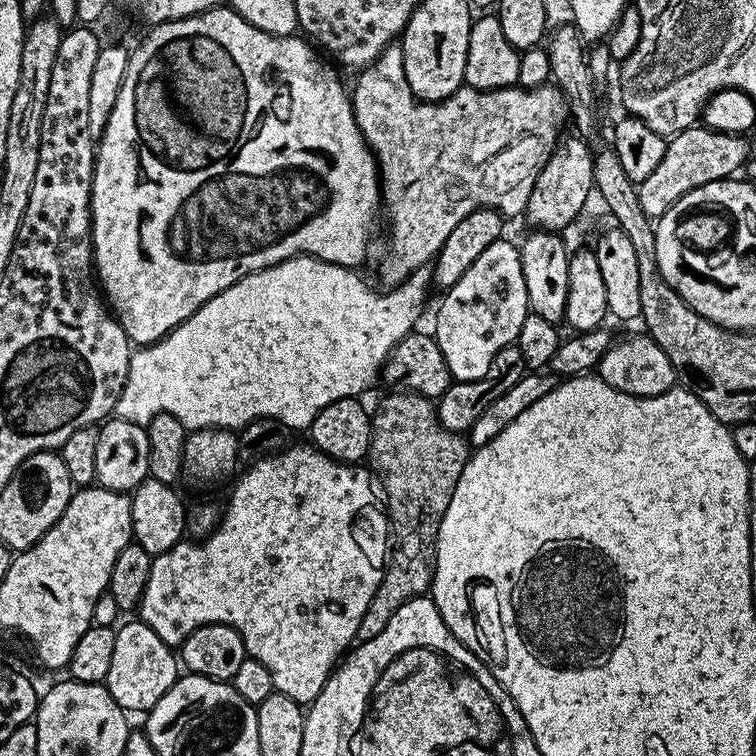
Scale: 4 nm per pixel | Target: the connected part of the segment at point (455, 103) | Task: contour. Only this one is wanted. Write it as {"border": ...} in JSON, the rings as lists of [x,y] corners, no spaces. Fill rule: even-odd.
{"border":[[[393,42],[382,50],[382,54],[374,63],[366,68],[359,69],[356,80],[356,89],[351,89],[350,99],[354,118],[360,127],[360,133],[364,135],[364,140],[371,148],[373,156],[376,158],[376,167],[380,177],[382,189],[382,208],[388,211],[388,249],[384,252],[384,257],[380,260],[376,272],[380,275],[381,285],[395,286],[405,283],[414,270],[425,267],[440,251],[441,246],[450,238],[450,230],[458,226],[472,212],[477,212],[480,208],[495,208],[501,216],[511,218],[525,211],[528,206],[528,196],[532,193],[534,177],[538,169],[545,164],[552,155],[553,148],[558,143],[556,131],[563,126],[564,120],[569,119],[570,111],[568,102],[564,99],[563,93],[551,82],[539,85],[536,88],[524,88],[513,86],[511,88],[491,88],[489,92],[483,92],[481,88],[469,88],[462,86],[454,94],[450,94],[445,100],[439,102],[429,102],[420,100],[410,90],[410,82],[406,82],[406,66],[404,65],[404,49],[399,43]]]}

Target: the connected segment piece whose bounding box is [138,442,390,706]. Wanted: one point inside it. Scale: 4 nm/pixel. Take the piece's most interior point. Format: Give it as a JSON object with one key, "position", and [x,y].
{"position":[300,549]}

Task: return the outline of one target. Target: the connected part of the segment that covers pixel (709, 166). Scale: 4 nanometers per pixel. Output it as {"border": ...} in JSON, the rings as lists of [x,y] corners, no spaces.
{"border":[[[693,126],[665,143],[662,162],[650,173],[650,178],[637,183],[639,205],[650,218],[658,218],[690,190],[706,186],[706,182],[727,180],[745,167],[750,159],[748,144],[743,135],[716,132],[713,128]]]}

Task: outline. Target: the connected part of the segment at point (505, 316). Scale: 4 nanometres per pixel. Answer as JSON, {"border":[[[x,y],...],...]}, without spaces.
{"border":[[[507,238],[495,240],[474,258],[470,270],[466,270],[443,296],[434,329],[442,358],[446,358],[453,381],[482,378],[482,374],[490,370],[494,354],[507,344],[516,343],[518,330],[522,330],[522,322],[530,314],[519,247]]]}

